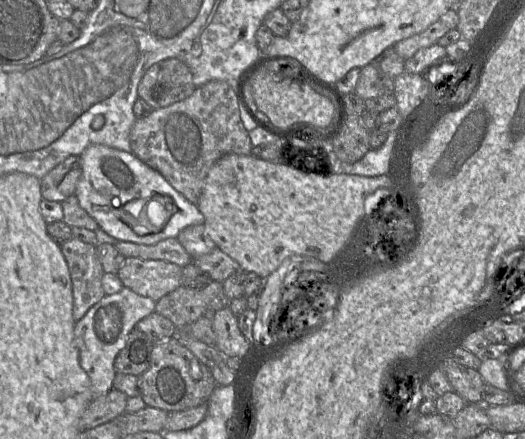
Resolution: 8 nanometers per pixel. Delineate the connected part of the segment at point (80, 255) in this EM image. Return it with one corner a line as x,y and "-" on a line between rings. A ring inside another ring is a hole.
72,238
60,247
70,271
73,318
78,322
93,305
105,297
102,286
105,273
94,245

